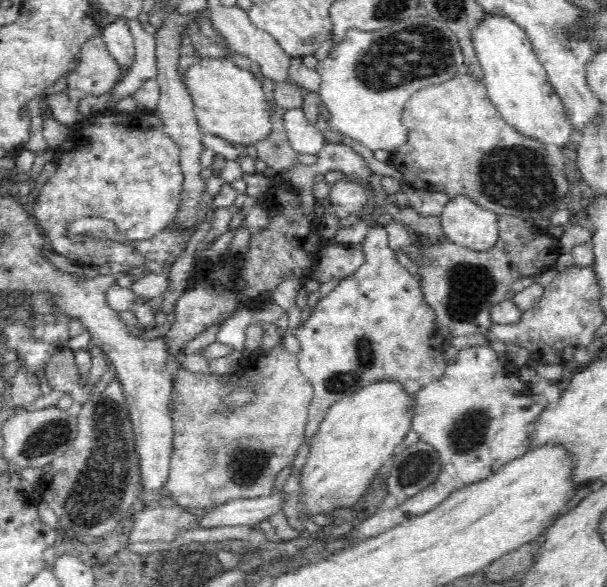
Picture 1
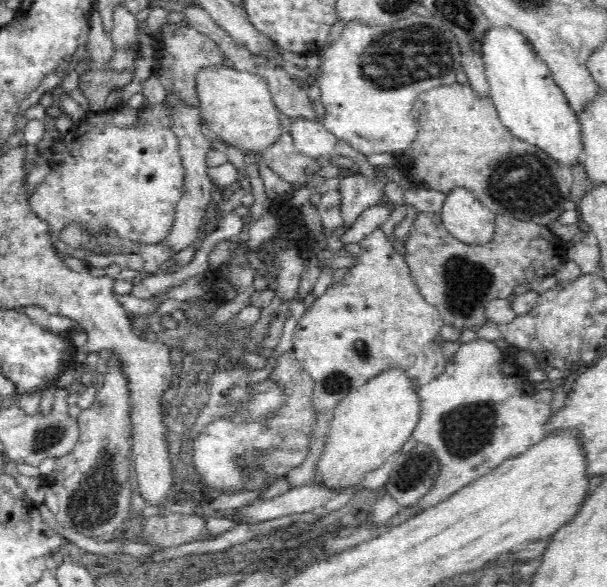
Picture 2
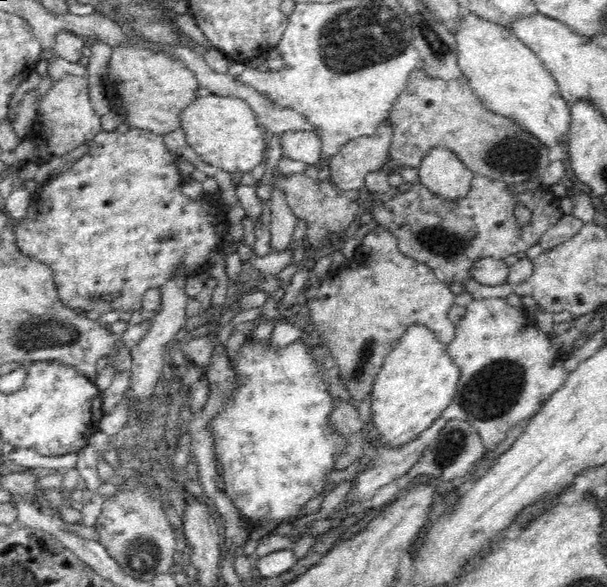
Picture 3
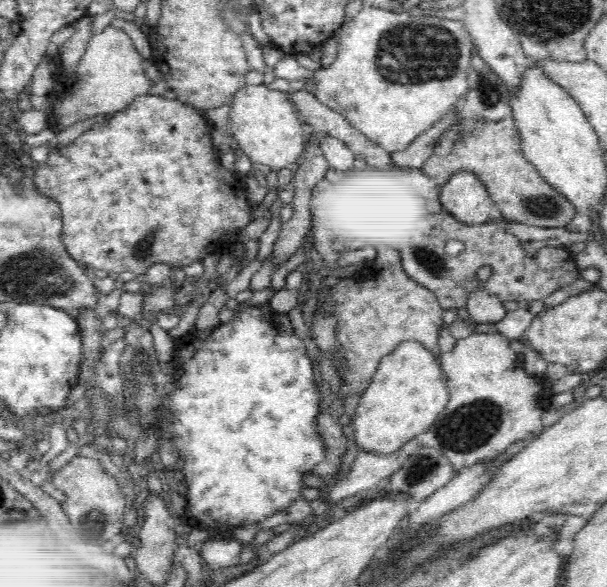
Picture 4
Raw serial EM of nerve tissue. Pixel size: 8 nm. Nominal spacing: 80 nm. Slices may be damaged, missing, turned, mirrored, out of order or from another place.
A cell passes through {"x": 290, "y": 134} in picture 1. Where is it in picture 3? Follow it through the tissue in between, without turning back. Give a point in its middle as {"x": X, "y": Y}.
{"x": 304, "y": 146}

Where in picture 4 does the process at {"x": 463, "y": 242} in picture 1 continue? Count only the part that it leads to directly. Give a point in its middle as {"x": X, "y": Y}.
{"x": 464, "y": 197}

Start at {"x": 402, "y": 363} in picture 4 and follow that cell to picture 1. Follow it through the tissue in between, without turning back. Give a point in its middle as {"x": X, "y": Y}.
{"x": 360, "y": 433}

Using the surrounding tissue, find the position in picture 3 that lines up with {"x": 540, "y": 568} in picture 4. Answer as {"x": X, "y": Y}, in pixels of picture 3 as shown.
{"x": 591, "y": 514}

